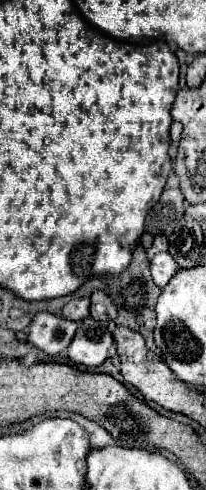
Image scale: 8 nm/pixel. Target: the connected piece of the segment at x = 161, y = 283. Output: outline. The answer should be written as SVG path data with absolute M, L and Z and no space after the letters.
M158 253L154 255L154 259L150 259L150 273L158 287L166 287L174 271L178 271L178 263L174 263L170 253Z

